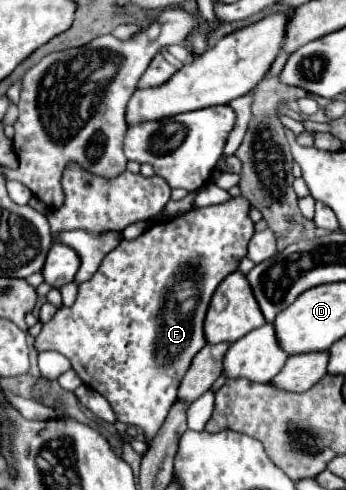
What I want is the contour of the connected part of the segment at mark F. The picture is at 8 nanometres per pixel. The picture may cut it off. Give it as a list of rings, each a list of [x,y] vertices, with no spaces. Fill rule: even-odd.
[[[238,196],[238,198],[230,198],[228,202],[224,204],[216,204],[216,206],[206,206],[206,208],[198,208],[198,210],[190,210],[182,216],[176,216],[174,220],[170,222],[158,222],[154,226],[150,226],[144,234],[140,234],[136,240],[122,240],[118,244],[116,250],[112,250],[104,262],[100,264],[100,270],[88,280],[88,282],[82,282],[80,284],[80,292],[78,292],[78,298],[76,302],[70,306],[70,308],[60,308],[54,318],[50,322],[46,322],[40,330],[40,334],[36,336],[34,340],[34,348],[36,352],[44,352],[44,350],[56,350],[60,354],[64,354],[70,362],[72,362],[72,368],[76,370],[76,374],[84,380],[84,384],[96,392],[100,392],[112,406],[116,418],[120,422],[126,422],[126,424],[132,424],[132,426],[138,426],[144,430],[144,436],[146,436],[146,442],[150,444],[152,438],[156,436],[156,432],[160,430],[162,422],[166,420],[166,414],[170,410],[170,406],[176,402],[178,398],[178,386],[186,374],[186,370],[190,368],[190,362],[194,358],[194,354],[198,354],[200,348],[204,348],[206,344],[206,338],[204,338],[204,318],[206,318],[206,310],[208,310],[208,304],[210,304],[210,298],[216,290],[216,286],[228,276],[232,274],[234,270],[238,270],[238,264],[240,260],[246,256],[246,248],[248,248],[248,242],[254,234],[254,222],[250,220],[250,202],[244,198],[244,196]]]

